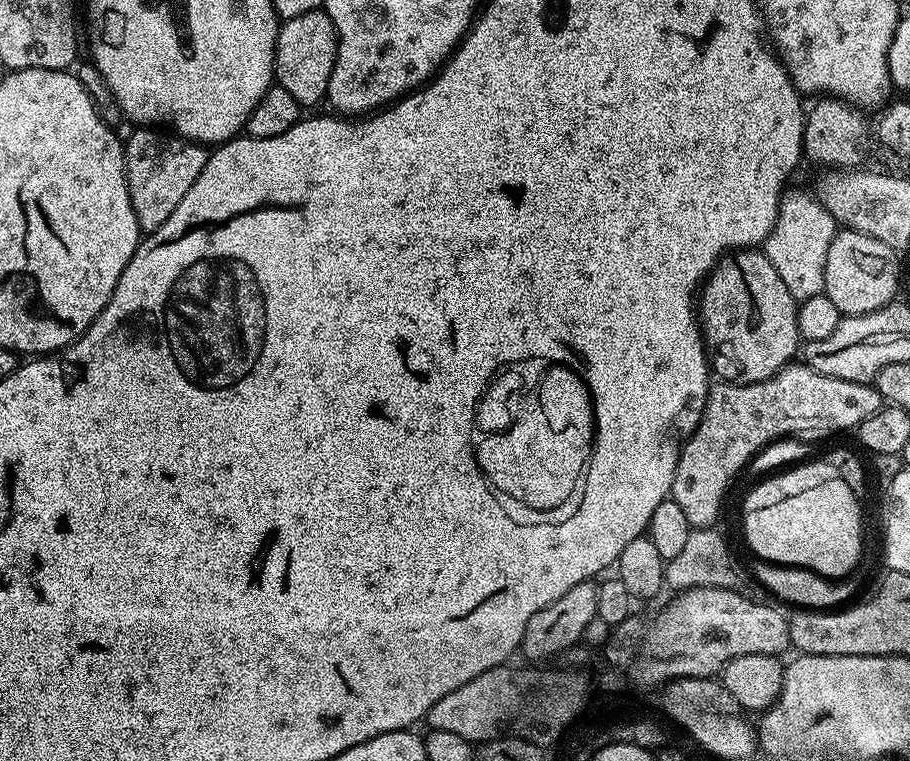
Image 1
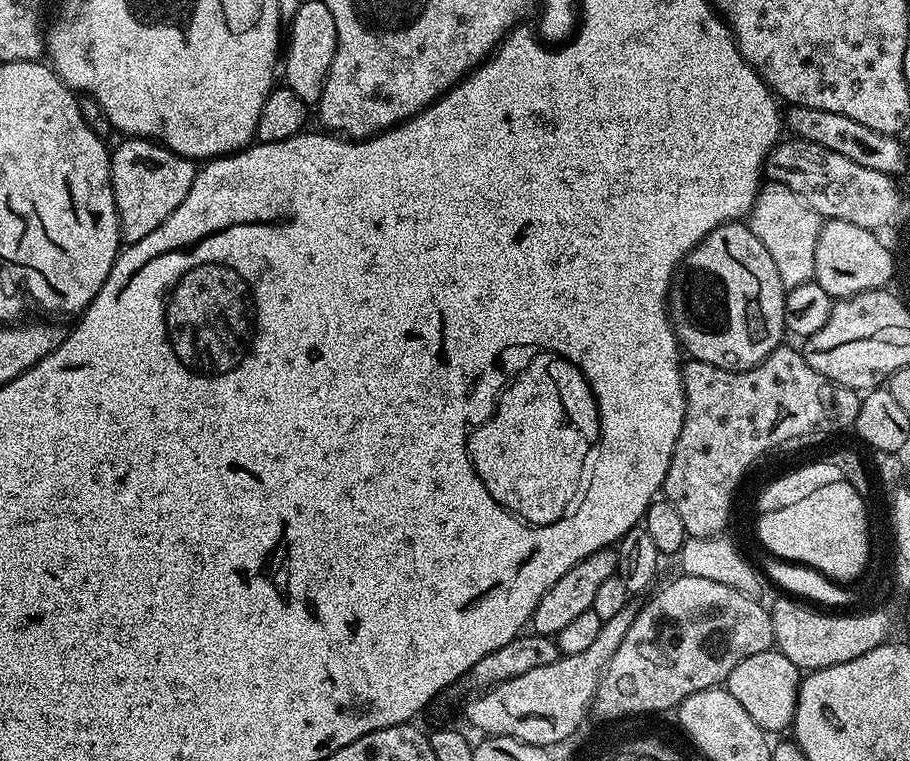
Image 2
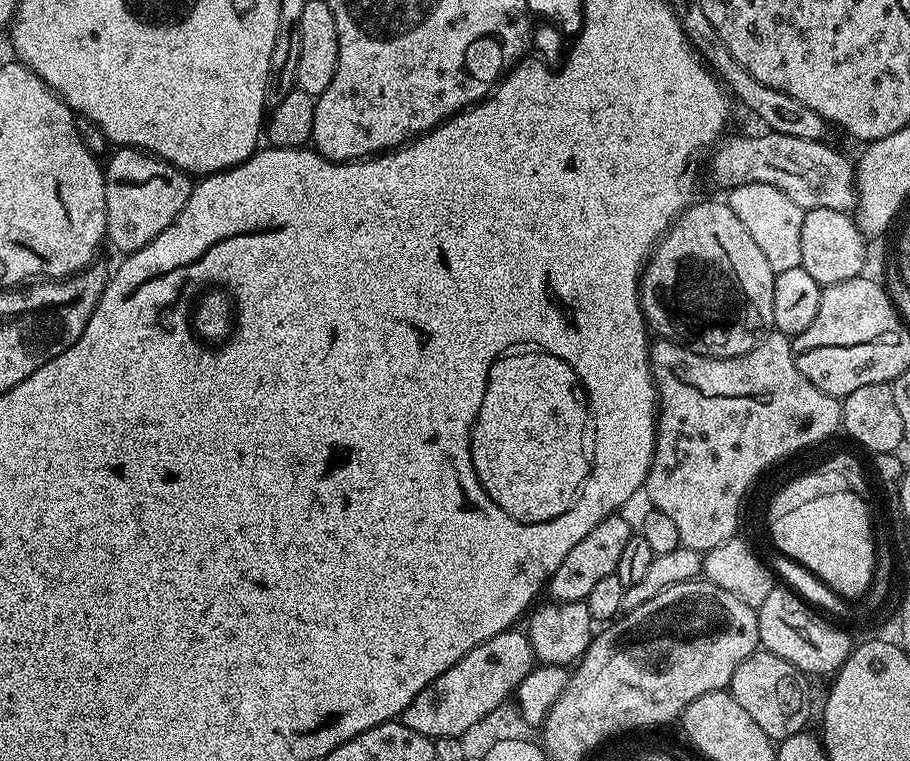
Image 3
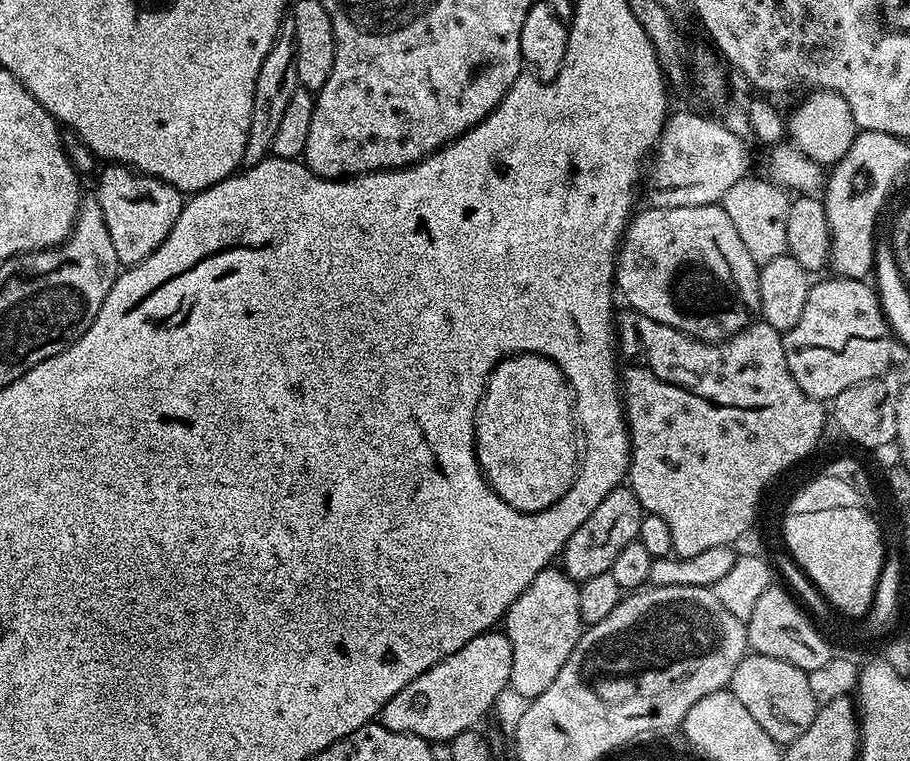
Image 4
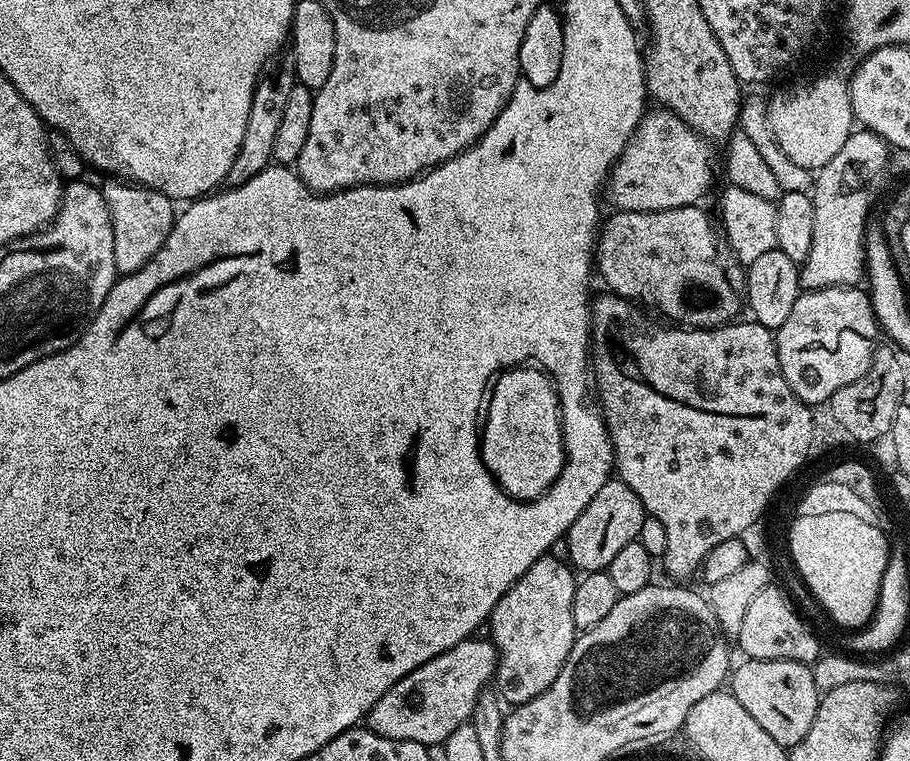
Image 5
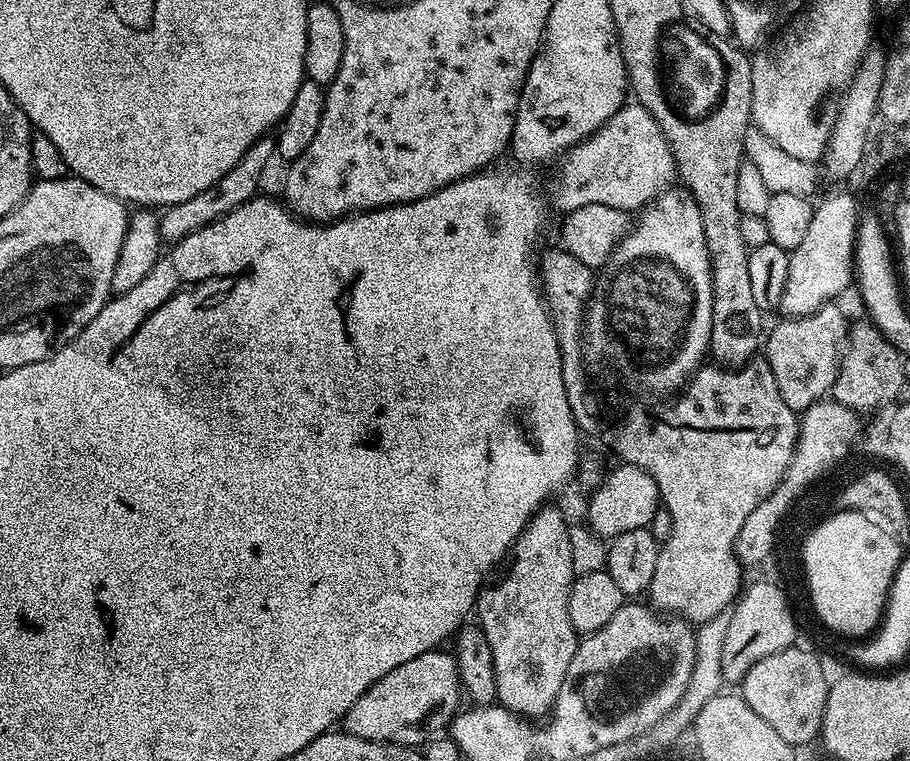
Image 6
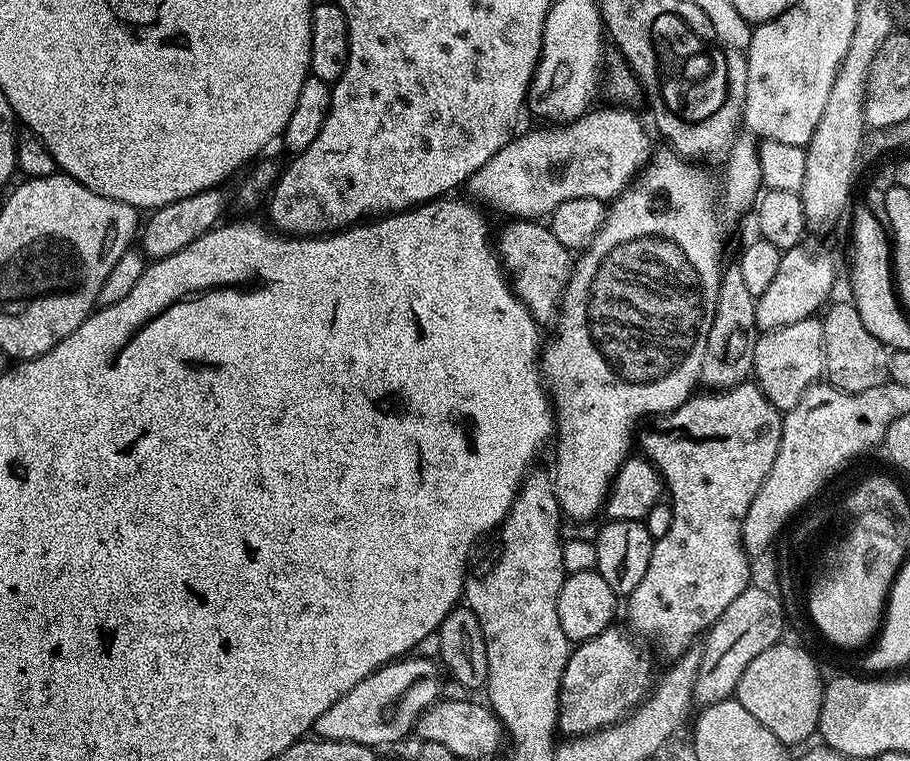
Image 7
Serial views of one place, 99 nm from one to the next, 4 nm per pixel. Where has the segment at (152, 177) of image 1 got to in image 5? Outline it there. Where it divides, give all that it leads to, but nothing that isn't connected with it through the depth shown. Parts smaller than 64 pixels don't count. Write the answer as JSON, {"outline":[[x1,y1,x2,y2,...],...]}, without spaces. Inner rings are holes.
{"outline":[[108,182,108,185,103,185,102,191,104,193,104,200,108,203,108,209,112,215,112,229,114,230,114,262,116,263,117,273,131,274,138,271,139,268,145,268,152,259,158,254,158,250,166,242,166,238,170,234,172,225,174,223,174,208,173,201,169,200,167,196,163,196,160,192,153,191,152,188,141,188,140,185,131,182]]}

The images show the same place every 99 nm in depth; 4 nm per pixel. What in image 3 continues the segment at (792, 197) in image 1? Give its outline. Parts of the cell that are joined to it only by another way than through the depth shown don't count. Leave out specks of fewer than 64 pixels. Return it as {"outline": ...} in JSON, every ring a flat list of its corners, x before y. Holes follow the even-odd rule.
{"outline":[[750,182,731,189,727,193,726,202,730,206,730,210,734,210,734,214,738,214,742,226,746,226,750,238,754,238,758,250,762,250,762,254,766,254,766,262,770,262,770,266,776,273,800,267,800,259,802,258,802,222,804,221,805,209,800,208,790,198,790,195,784,192,783,187,766,186,766,182]]}

